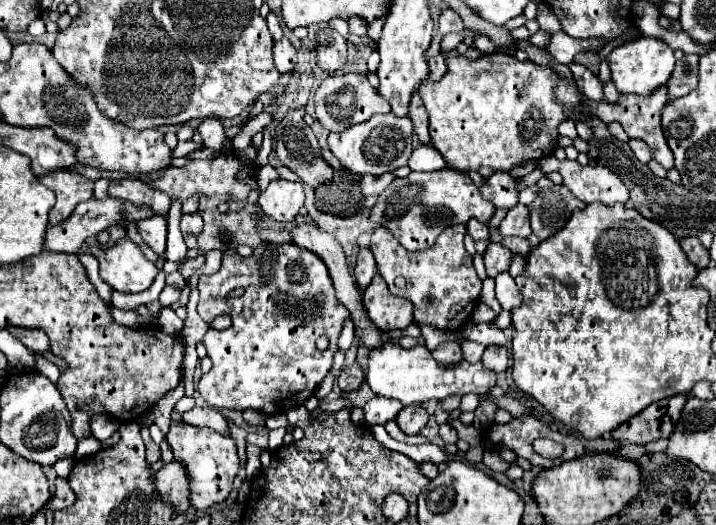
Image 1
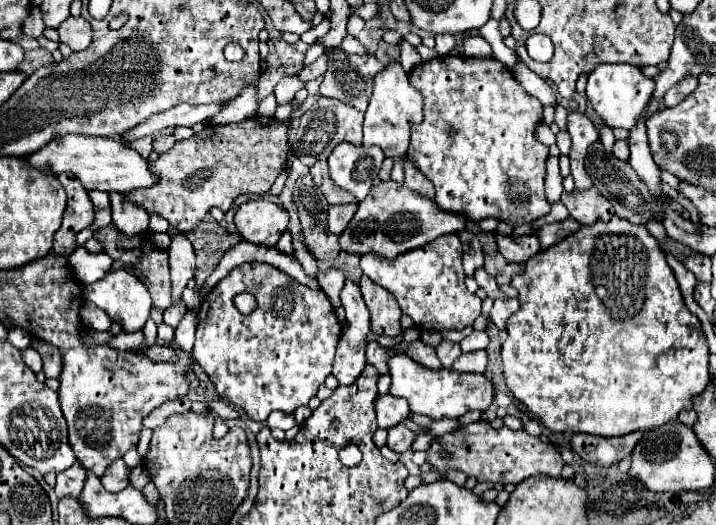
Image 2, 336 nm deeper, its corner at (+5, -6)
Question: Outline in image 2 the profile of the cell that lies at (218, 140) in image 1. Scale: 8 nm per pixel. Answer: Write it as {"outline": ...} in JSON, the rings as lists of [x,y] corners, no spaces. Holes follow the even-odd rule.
{"outline":[[[257,83],[247,85],[237,97],[225,101],[221,105],[221,111],[211,117],[211,123],[215,125],[227,125],[227,123],[237,123],[247,117],[253,117],[259,109],[259,99],[257,99]]]}

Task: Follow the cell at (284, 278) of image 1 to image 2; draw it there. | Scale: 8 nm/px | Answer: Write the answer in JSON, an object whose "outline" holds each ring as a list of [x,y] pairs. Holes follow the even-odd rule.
{"outline":[[[243,263],[219,281],[201,301],[197,311],[197,341],[193,347],[193,359],[215,383],[221,397],[237,409],[243,409],[249,419],[265,423],[271,411],[281,409],[285,413],[293,413],[299,405],[307,405],[309,399],[317,395],[319,385],[331,375],[339,337],[341,325],[335,309],[321,289],[309,289],[265,263]],[[243,291],[257,297],[257,309],[249,315],[239,313],[233,305],[233,297]]]}

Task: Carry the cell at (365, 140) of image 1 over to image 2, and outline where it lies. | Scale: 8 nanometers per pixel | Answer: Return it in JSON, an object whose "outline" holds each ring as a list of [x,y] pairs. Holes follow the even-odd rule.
{"outline":[[[337,145],[327,163],[331,181],[355,195],[357,203],[367,197],[371,189],[371,181],[377,177],[379,167],[383,163],[383,151],[365,145]]]}

